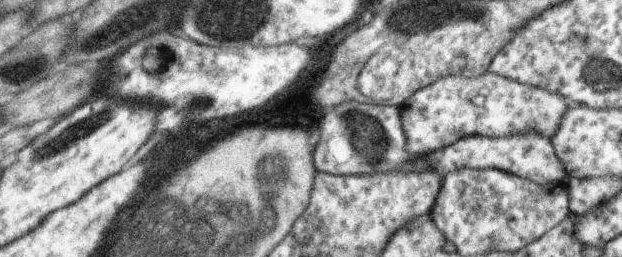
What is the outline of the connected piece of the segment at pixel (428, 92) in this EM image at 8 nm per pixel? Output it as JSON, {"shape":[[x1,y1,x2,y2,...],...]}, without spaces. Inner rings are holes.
{"shape":[[486,71,476,77,446,76,415,91,397,110,408,153,416,156,430,154,469,135,491,138,538,132,546,137,560,129,569,104,564,96]]}

